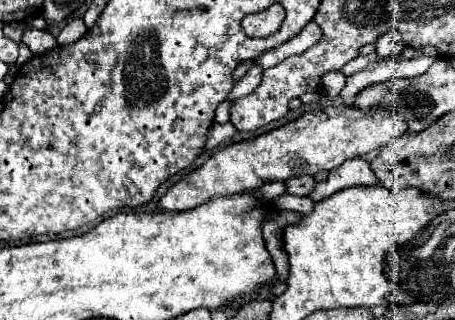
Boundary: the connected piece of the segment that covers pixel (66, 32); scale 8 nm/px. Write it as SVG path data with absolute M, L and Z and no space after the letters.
M81 17L71 19L71 21L61 29L61 33L59 33L59 37L57 37L57 43L59 43L59 45L75 43L75 41L79 41L85 33L87 33L87 27L85 27L83 19L81 19Z

